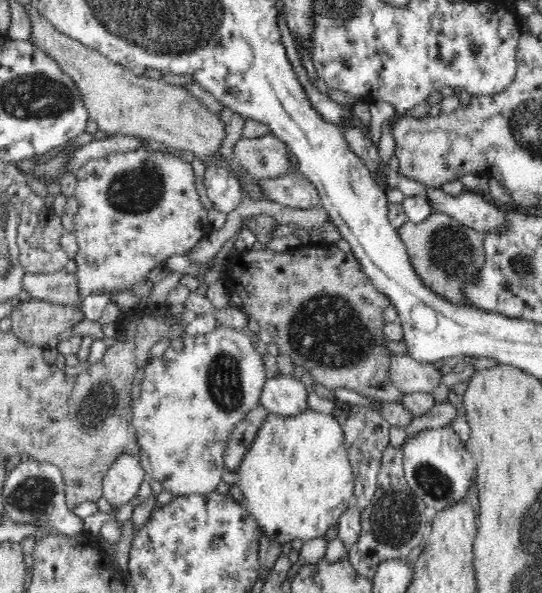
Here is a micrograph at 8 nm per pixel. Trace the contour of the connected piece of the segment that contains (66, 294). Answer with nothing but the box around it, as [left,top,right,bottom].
[21,270,83,307]

